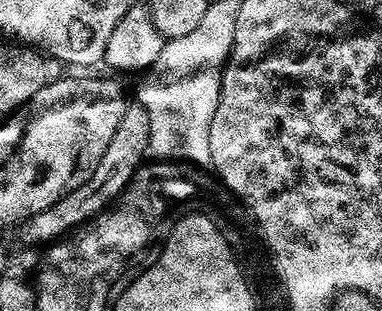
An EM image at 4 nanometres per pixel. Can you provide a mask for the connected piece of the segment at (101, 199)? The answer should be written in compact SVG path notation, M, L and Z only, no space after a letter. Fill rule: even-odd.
M129 103L123 112L123 119L107 147L106 154L99 160L98 166L86 182L75 187L69 194L63 195L51 207L33 217L27 218L20 226L21 237L29 245L52 243L66 235L72 234L78 227L93 220L97 214L108 209L117 196L129 185L137 170L141 168L149 153L149 120L142 105Z

